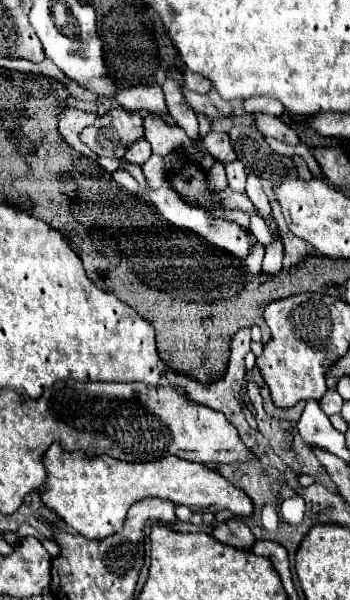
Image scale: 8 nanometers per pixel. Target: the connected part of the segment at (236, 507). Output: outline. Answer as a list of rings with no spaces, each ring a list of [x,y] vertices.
[[[52,444],[44,454],[46,482],[40,488],[42,502],[54,510],[70,528],[90,540],[102,540],[124,526],[124,518],[132,502],[158,496],[174,502],[176,506],[188,506],[198,512],[220,512],[230,510],[236,516],[252,514],[252,500],[238,488],[234,488],[226,478],[222,478],[214,468],[192,464],[182,458],[162,458],[146,464],[122,462],[102,456],[86,456],[84,452],[66,452],[58,444]]]

